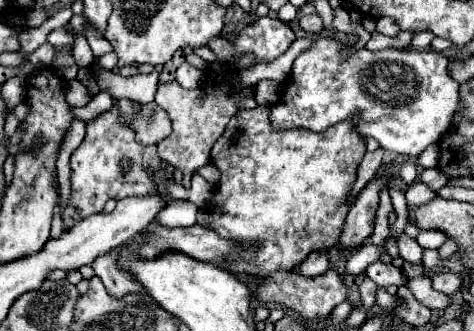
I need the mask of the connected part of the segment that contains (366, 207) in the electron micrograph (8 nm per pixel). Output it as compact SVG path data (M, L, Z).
M392 173L388 177L374 177L368 187L356 197L356 201L352 203L342 233L340 233L340 247L346 251L352 251L360 245L366 243L366 239L372 235L374 231L374 217L376 217L376 209L378 209L378 191L382 189L384 181L390 181Z

